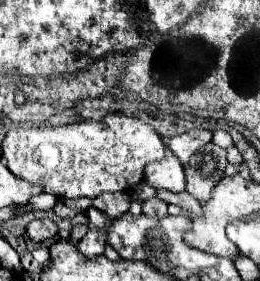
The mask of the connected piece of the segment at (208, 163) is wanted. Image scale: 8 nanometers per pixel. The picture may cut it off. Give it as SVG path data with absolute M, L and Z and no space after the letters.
M214 143L204 145L198 153L192 155L190 163L184 165L186 171L186 191L200 203L210 199L212 187L224 177L226 169L226 151Z

